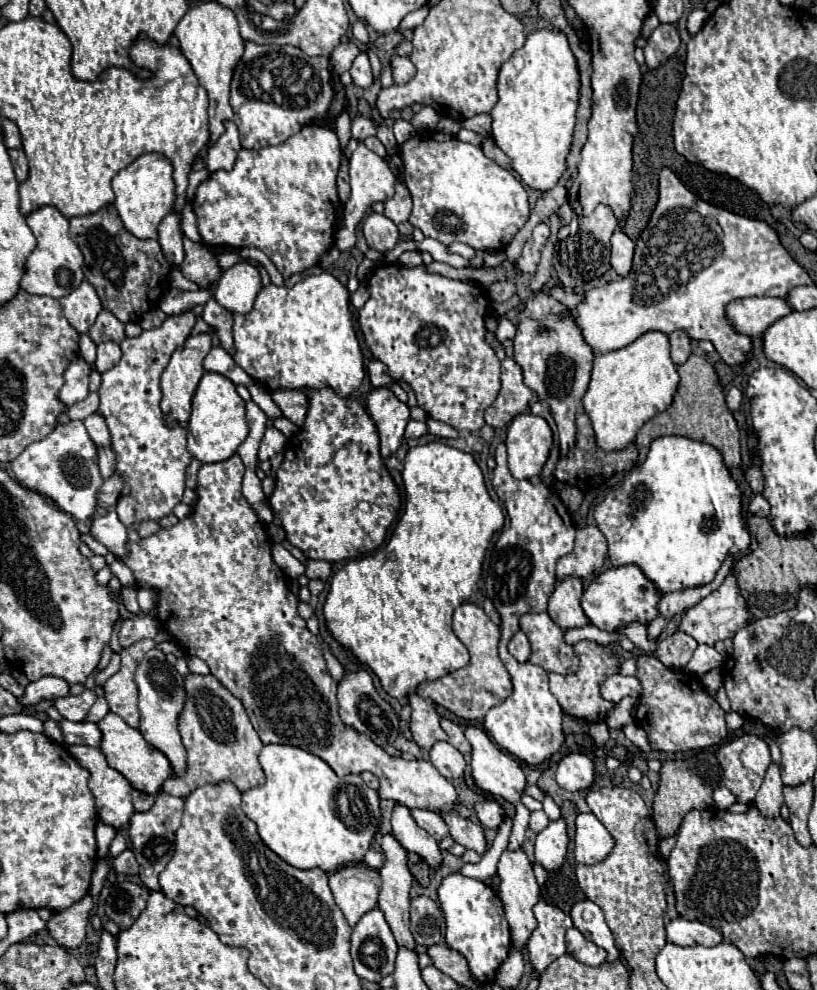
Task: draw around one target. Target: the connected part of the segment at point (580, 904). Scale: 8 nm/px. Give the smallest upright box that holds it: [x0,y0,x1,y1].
[571,899,621,961]

